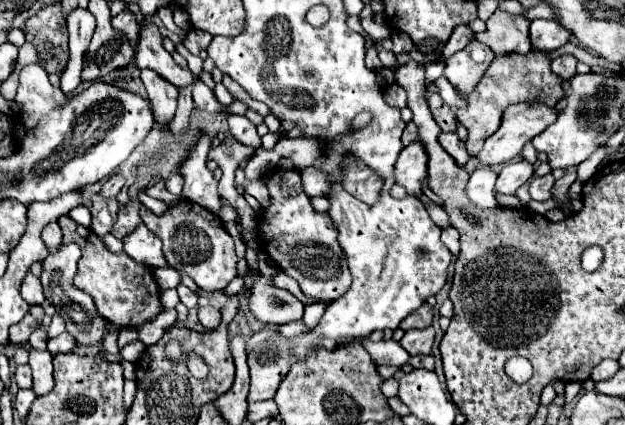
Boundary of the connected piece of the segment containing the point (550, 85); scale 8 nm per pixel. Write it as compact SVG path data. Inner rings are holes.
M530 51L528 55L504 55L504 57L496 57L488 71L484 73L484 79L476 85L476 91L472 91L472 95L466 97L468 107L464 111L456 111L458 121L468 129L468 141L466 141L466 149L468 155L474 157L484 139L490 137L498 127L500 127L500 119L502 113L508 105L514 103L534 103L534 101L542 101L548 105L556 105L560 103L560 99L564 97L562 91L562 79L558 79L552 71L550 71L550 57L548 53L542 51Z

